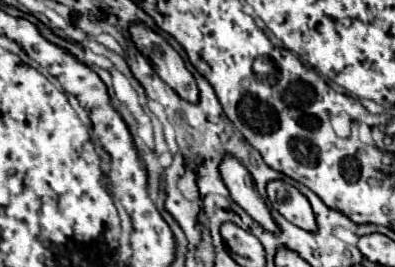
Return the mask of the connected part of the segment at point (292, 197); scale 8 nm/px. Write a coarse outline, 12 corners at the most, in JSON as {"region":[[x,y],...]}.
{"region":[[271,181],[273,207],[297,227],[315,231],[305,195],[285,181]]}

